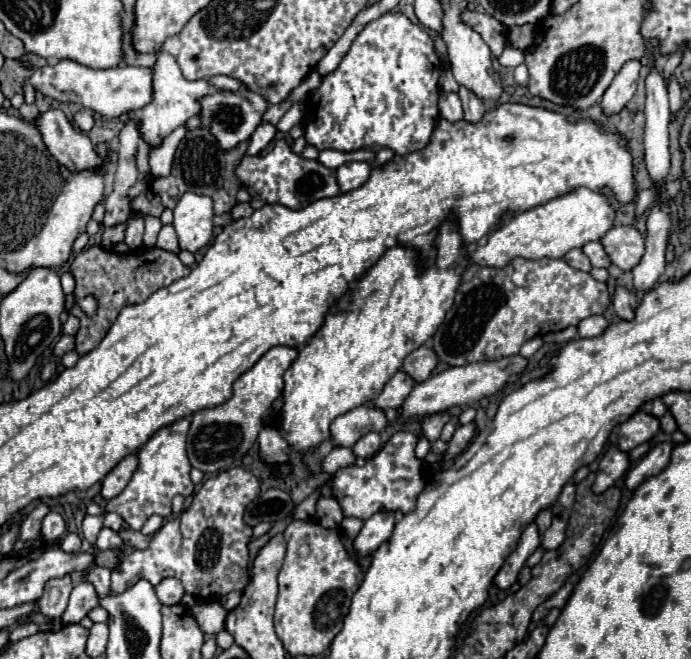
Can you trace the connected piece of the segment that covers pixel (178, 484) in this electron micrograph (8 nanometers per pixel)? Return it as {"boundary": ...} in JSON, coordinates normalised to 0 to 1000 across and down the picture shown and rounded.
{"boundary":[[[258,637],[249,646],[240,646],[234,653],[229,653],[211,674],[208,680],[200,686],[200,710],[191,719],[191,728],[185,731],[185,737],[179,741],[179,747],[162,759],[153,762],[151,768],[151,780],[153,777],[168,777],[179,786],[179,792],[194,801],[203,804],[208,798],[208,792],[220,783],[229,780],[234,786],[246,783],[246,768],[249,768],[249,756],[263,750],[266,756],[278,753],[281,747],[281,734],[275,728],[275,701],[269,692],[269,656],[275,649],[272,637]]]}

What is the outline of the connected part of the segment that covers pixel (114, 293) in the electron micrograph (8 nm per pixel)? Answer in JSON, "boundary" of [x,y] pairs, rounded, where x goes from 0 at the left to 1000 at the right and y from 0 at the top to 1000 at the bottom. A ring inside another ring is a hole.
{"boundary":[[[136,373],[136,376],[124,376],[107,392],[107,398],[101,401],[101,416],[110,425],[107,452],[122,452],[124,446],[136,446],[142,455],[142,473],[133,483],[124,483],[124,476],[113,464],[104,464],[101,470],[101,476],[116,483],[116,501],[110,507],[110,534],[119,540],[145,522],[145,516],[156,507],[156,498],[165,492],[165,486],[171,483],[179,464],[208,458],[226,440],[246,434],[249,428],[275,416],[275,407],[269,407],[255,385],[232,376],[205,376],[194,385],[174,388],[145,373]]]}

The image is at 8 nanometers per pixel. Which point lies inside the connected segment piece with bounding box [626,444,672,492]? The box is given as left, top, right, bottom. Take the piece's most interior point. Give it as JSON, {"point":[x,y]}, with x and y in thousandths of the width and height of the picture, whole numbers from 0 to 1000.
{"point":[948,700]}

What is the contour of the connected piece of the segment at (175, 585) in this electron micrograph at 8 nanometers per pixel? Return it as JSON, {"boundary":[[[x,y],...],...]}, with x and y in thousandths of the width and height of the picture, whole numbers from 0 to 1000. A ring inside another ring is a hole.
{"boundary":[[[240,877],[226,889],[226,904],[232,910],[232,917],[243,920],[243,917],[260,917],[263,904],[266,904],[266,892],[260,886],[260,880],[255,877]]]}

